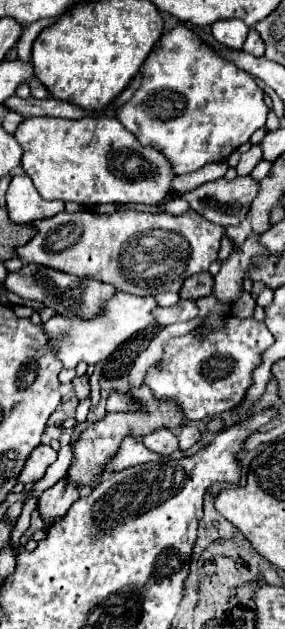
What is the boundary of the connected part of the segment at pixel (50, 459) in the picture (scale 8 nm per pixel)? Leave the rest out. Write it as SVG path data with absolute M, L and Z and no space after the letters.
M41 444L41 448L35 448L33 450L33 456L29 456L21 476L19 476L19 482L21 484L35 484L37 480L43 478L45 470L57 460L57 452L51 448L51 446L45 446Z

